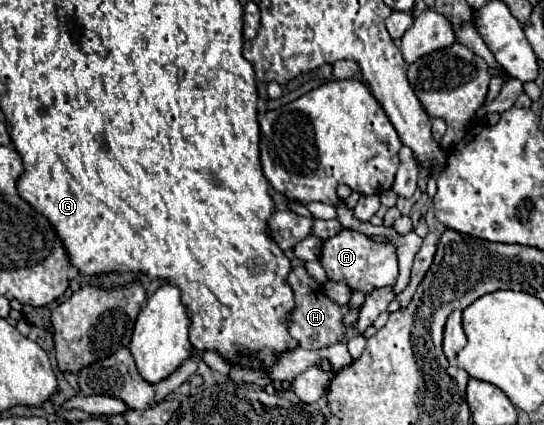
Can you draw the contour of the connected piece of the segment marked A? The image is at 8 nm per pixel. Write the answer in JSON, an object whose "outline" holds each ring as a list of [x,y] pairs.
{"outline":[[[341,229],[335,237],[323,243],[321,265],[331,281],[345,283],[351,291],[361,291],[365,295],[381,287],[395,287],[399,277],[395,247],[391,243],[379,243],[353,229]]]}

